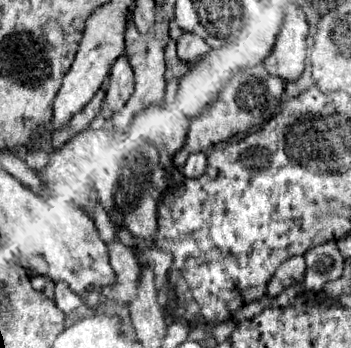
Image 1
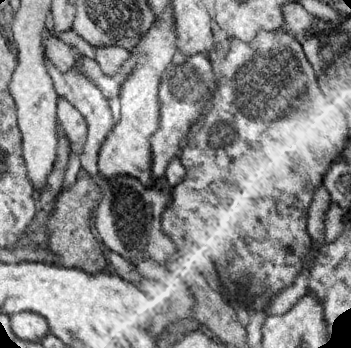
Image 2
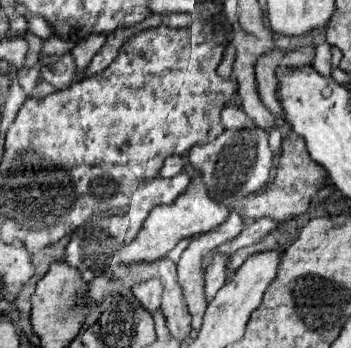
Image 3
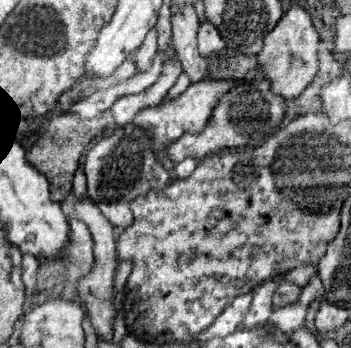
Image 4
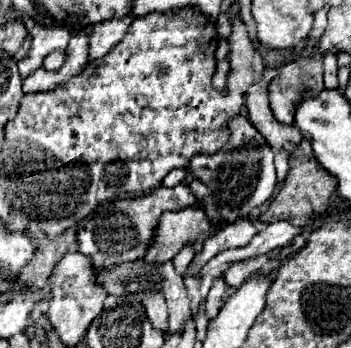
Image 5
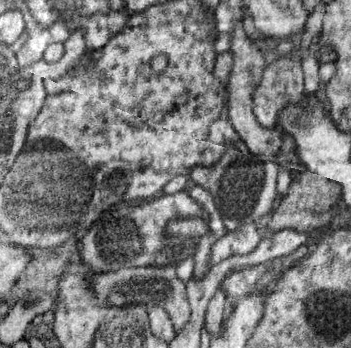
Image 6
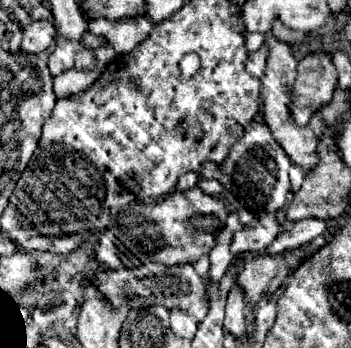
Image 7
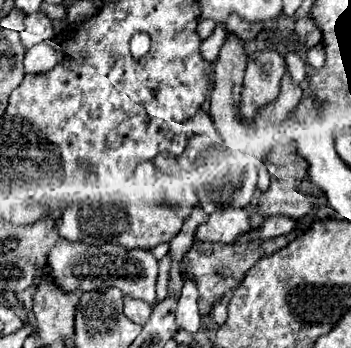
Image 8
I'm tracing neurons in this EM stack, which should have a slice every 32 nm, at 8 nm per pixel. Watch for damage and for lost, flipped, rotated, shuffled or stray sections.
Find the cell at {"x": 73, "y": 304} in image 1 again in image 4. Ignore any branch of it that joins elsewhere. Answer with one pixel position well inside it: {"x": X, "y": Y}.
{"x": 28, "y": 276}

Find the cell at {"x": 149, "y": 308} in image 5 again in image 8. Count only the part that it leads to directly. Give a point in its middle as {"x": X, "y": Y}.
{"x": 137, "y": 310}

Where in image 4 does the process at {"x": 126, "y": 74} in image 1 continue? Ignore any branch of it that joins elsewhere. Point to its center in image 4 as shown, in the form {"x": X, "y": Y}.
{"x": 143, "y": 58}

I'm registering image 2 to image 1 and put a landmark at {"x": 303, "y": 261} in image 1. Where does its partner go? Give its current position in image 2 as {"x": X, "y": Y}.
{"x": 326, "y": 189}

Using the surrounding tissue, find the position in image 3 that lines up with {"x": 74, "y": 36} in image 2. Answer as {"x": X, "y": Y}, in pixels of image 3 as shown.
{"x": 159, "y": 333}

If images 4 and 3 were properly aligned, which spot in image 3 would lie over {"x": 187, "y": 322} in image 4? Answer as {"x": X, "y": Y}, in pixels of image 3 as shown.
{"x": 156, "y": 38}

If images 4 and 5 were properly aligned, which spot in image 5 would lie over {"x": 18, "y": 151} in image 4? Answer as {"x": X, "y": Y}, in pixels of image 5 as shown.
{"x": 343, "y": 189}

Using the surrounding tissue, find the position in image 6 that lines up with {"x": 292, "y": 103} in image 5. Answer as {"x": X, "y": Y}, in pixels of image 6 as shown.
{"x": 271, "y": 104}

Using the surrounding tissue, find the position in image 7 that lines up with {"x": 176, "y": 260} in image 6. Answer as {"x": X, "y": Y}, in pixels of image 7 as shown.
{"x": 193, "y": 256}

